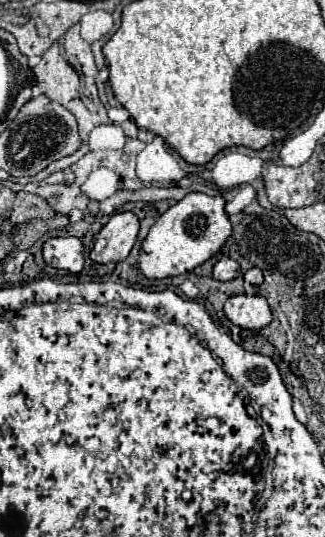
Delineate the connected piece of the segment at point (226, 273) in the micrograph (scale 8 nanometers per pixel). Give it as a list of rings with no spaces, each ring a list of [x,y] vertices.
[[[224,257],[214,265],[214,279],[218,279],[218,281],[232,281],[232,279],[236,279],[240,275],[242,275],[240,265],[234,259]]]

